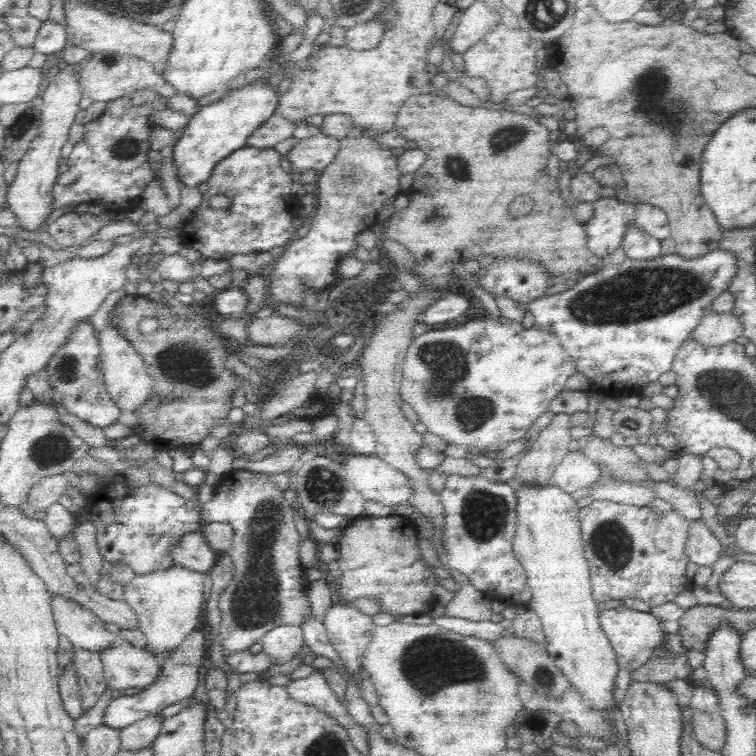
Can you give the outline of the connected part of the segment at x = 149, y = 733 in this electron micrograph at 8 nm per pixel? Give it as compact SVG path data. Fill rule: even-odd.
M144 718L131 722L120 729L121 749L140 751L152 746L155 738L160 734L163 719Z

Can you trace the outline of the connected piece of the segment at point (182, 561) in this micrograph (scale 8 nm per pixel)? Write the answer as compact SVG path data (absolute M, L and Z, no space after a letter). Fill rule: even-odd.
M201 532L187 535L174 553L174 561L192 572L209 574L216 564L216 554L212 551Z

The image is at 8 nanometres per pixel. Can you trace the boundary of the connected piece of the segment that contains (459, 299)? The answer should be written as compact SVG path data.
M445 293L430 305L422 314L420 322L429 326L429 329L440 326L446 320L460 318L472 308L470 299L460 293Z

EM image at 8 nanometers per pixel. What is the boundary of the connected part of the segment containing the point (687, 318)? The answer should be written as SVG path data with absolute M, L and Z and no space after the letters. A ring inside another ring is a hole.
M724 249L709 252L706 256L700 256L700 258L692 260L684 260L675 252L671 255L662 255L654 260L630 260L627 257L620 266L603 265L602 270L596 272L596 274L590 274L590 276L586 275L571 289L553 295L544 295L542 298L529 302L526 308L521 307L524 312L528 312L528 323L540 331L550 332L566 351L566 356L571 360L576 372L580 372L589 382L592 382L596 386L596 390L608 390L616 384L622 384L622 394L626 395L628 392L634 392L634 390L642 391L646 385L658 382L662 374L672 371L675 359L674 352L680 346L680 343L700 324L701 317L712 311L712 302L722 292L728 291L730 284L734 283L738 274L738 257L736 257L736 253Z

